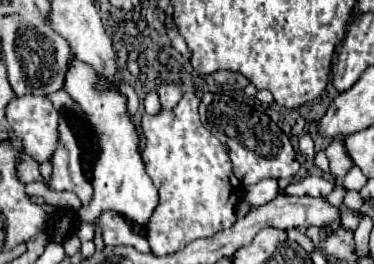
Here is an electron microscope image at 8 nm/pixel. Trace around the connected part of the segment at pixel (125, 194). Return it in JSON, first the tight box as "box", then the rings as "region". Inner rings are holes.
{"box":[64,60,160,226],"region":[[[74,60],[72,70],[68,70],[68,78],[64,82],[64,90],[82,106],[86,118],[90,120],[90,124],[98,134],[98,144],[100,144],[100,156],[94,164],[94,174],[92,174],[94,196],[86,206],[82,206],[76,212],[76,220],[78,224],[94,222],[96,218],[100,218],[100,212],[114,210],[140,226],[148,226],[160,200],[156,194],[156,186],[152,184],[150,176],[144,172],[144,164],[138,154],[136,128],[126,114],[124,96],[116,94],[116,90],[98,92],[96,80],[98,78],[90,66],[84,66],[84,62]]]}

